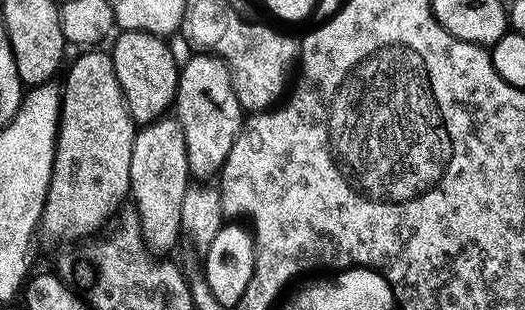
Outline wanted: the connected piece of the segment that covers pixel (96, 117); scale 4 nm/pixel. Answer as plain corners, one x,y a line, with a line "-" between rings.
90,48
79,54
82,55
71,66
69,63
65,67
66,83
60,86
62,115
58,117
58,143
54,149
54,167
40,223
41,233
46,233
52,241
69,244
97,235
107,225
106,217
117,215
123,205
121,202
127,201
136,133
136,123
126,107
124,92
120,80
116,80
109,53
102,48

